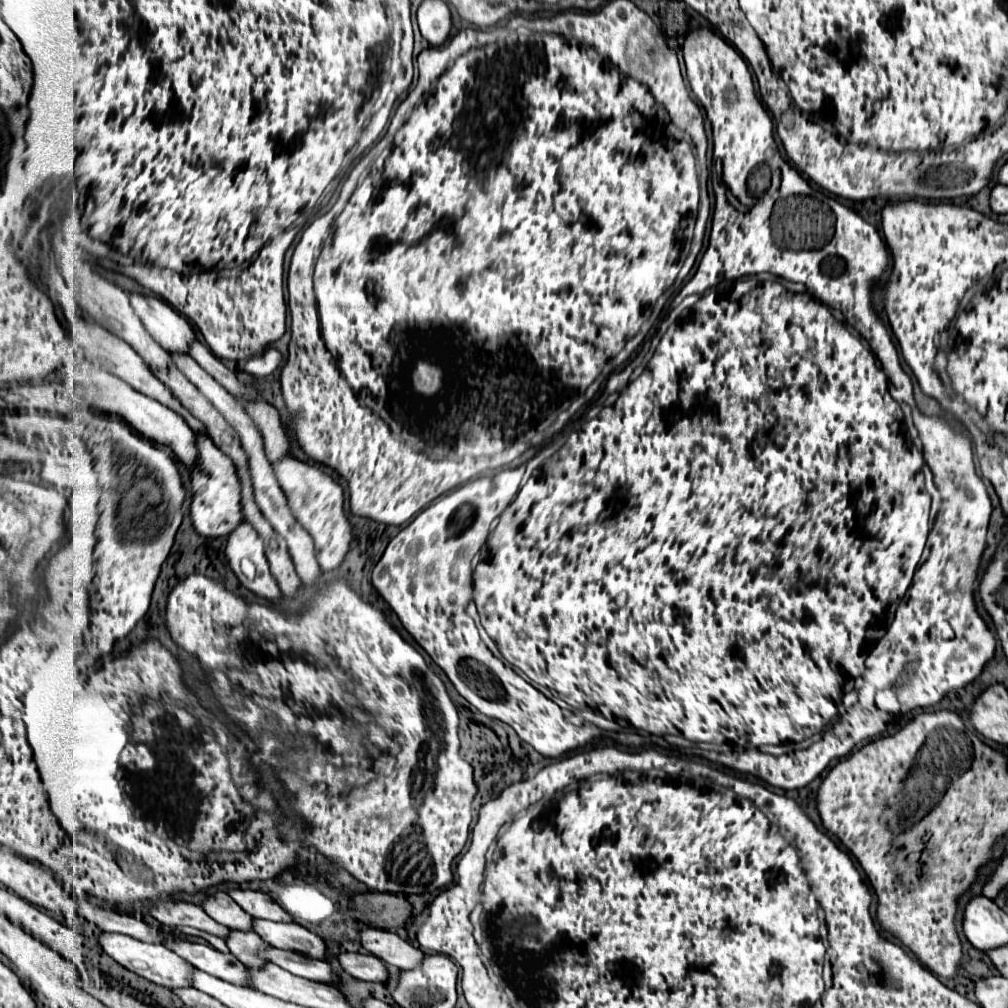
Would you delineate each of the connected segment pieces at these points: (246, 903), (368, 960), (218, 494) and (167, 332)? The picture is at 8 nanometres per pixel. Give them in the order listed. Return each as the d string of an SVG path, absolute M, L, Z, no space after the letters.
M230 889L228 895L232 895L232 899L236 899L236 903L248 911L250 915L258 917L258 919L268 919L268 921L288 921L292 923L292 915L282 909L268 893L262 891L252 891L252 889Z
M342 953L338 955L342 963L342 971L350 977L364 979L364 981L388 981L386 963L380 963L376 955L364 955L364 953Z
M198 435L196 445L200 459L198 467L192 471L192 523L194 529L204 537L226 537L238 525L246 523L240 505L240 479L234 463L208 437Z
M126 293L126 299L130 305L134 305L134 311L146 325L146 329L172 353L190 355L192 345L198 341L194 329L190 323L176 313L170 305L156 297Z

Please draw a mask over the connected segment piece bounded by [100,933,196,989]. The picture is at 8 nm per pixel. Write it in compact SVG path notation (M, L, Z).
M102 933L100 937L100 945L102 949L120 965L124 965L126 969L158 983L164 985L168 989L180 989L180 987L190 987L188 983L188 971L194 971L196 967L192 967L186 959L180 959L174 951L168 951L164 945L154 945L154 943L144 943L138 941L130 935L120 935L120 933Z

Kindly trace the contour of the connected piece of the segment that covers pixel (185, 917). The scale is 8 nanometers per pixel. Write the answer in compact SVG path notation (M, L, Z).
M168 899L160 905L156 905L150 915L162 923L162 925L186 925L186 927L196 927L200 931L218 935L224 939L224 935L228 935L228 927L224 927L222 923L212 921L210 915L206 915L202 911L202 907L196 907L194 903L184 903L184 901L174 901Z

